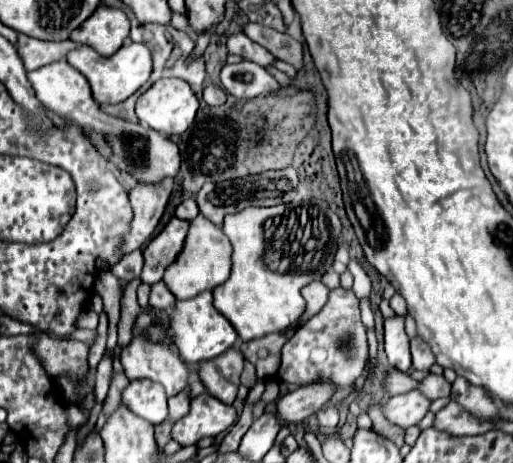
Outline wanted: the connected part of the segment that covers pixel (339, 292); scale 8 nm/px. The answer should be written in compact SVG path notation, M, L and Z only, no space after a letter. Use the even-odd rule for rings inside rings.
M336 287L320 313L302 323L282 347L282 365L278 377L290 385L308 385L318 379L330 379L334 387L346 387L362 375L368 361L366 331L360 321L358 299L352 289Z

